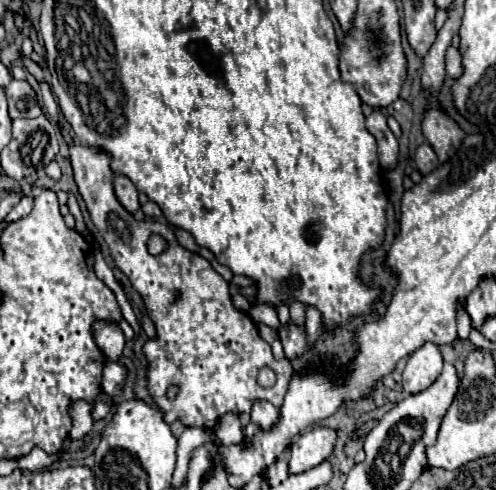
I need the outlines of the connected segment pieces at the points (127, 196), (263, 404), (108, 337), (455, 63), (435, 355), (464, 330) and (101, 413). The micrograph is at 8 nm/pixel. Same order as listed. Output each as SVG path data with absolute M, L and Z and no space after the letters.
M116 176L114 178L114 192L120 200L120 204L128 210L128 212L136 212L140 208L138 202L138 188L134 186L134 182L126 176Z
M256 400L250 414L258 426L272 426L272 422L276 422L278 408L266 400Z
M96 322L96 344L108 354L108 360L118 362L124 350L124 334L120 326L108 326L108 322Z
M454 46L448 48L448 54L446 54L446 72L452 80L462 76L462 54Z
M426 342L410 358L402 374L402 386L406 392L416 394L426 390L442 370L442 354L436 344Z
M458 306L458 312L460 312L460 316L458 316L458 338L466 340L468 334L470 334L470 330L472 330L470 318L468 318L468 314L466 314L466 310L462 306Z
M104 394L104 398L100 398L100 402L96 402L94 410L92 410L92 420L98 422L98 420L104 420L110 412L110 398Z

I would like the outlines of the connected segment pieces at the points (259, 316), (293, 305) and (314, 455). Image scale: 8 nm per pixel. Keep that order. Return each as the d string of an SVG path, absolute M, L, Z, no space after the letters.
M260 302L260 304L252 304L252 308L250 308L248 314L252 316L254 322L264 322L264 324L268 324L268 326L274 328L274 330L278 330L278 326L280 326L276 308L274 308L272 304L264 304L264 302Z
M292 300L292 302L290 302L290 316L294 318L294 322L296 322L298 326L302 326L304 320L306 320L304 308L306 308L306 306L304 306L300 300Z
M314 426L312 430L300 434L298 440L292 442L290 446L290 458L288 458L290 472L300 474L326 462L334 452L336 438L338 432L326 426Z

